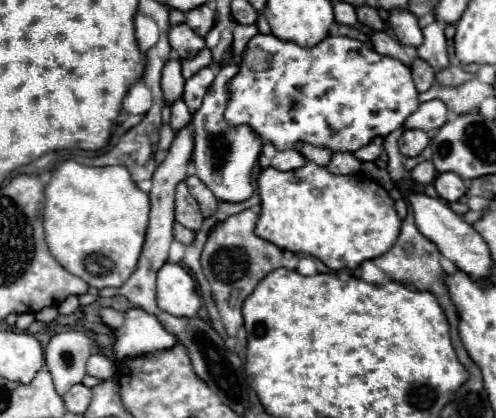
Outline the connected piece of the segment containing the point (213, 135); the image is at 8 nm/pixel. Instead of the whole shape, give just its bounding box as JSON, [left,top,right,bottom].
[192,64,262,202]

